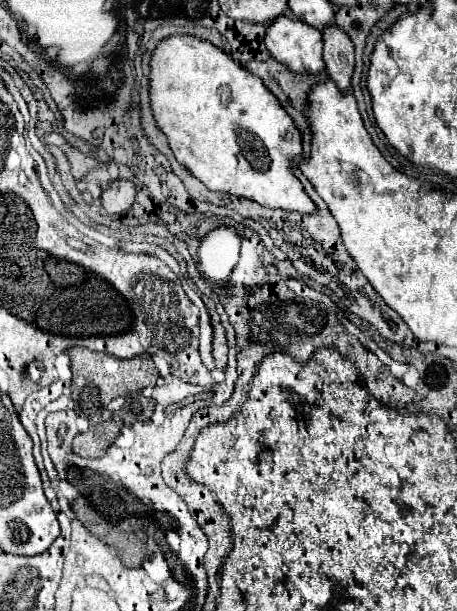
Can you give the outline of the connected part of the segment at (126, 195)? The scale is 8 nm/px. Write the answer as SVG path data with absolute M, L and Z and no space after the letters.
M113 181L101 195L101 205L109 215L125 215L135 203L137 187L133 181Z

